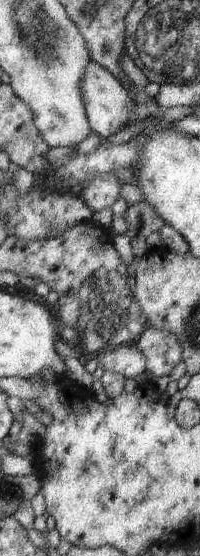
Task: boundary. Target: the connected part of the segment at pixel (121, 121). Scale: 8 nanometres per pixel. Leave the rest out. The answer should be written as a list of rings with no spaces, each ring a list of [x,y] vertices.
[[[93,60],[87,63],[81,77],[80,93],[85,103],[91,132],[106,139],[129,124],[128,116],[132,113],[132,106],[135,104],[130,92],[123,88],[117,77]]]

